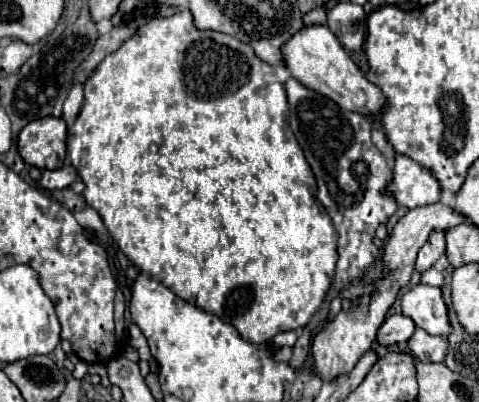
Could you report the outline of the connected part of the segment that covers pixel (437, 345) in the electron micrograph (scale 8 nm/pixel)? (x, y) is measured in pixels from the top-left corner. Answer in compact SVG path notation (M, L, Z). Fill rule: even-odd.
M416 328L410 338L410 352L420 362L442 362L446 358L446 336L430 336L426 330Z

